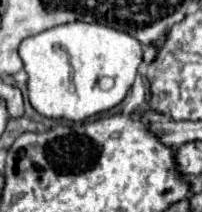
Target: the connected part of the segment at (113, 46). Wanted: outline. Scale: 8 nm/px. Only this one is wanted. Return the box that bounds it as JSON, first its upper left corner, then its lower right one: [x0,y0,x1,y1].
[20,21,142,121]

